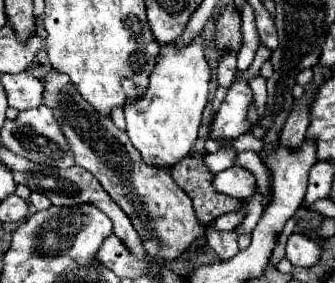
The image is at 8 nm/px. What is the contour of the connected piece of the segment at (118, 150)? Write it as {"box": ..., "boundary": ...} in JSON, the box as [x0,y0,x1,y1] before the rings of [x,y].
{"box":[43,71,205,261],"boundary":[[[51,71],[45,77],[43,105],[53,109],[53,115],[67,143],[71,145],[75,163],[91,171],[101,181],[103,189],[113,197],[113,201],[131,217],[151,257],[165,261],[175,259],[205,233],[203,225],[195,217],[191,199],[173,181],[171,169],[155,169],[155,165],[147,165],[139,157],[139,151],[131,145],[127,131],[115,127],[111,117],[95,113],[95,109],[91,109],[91,105],[79,97],[79,91],[75,85],[71,85],[67,75]]]}

